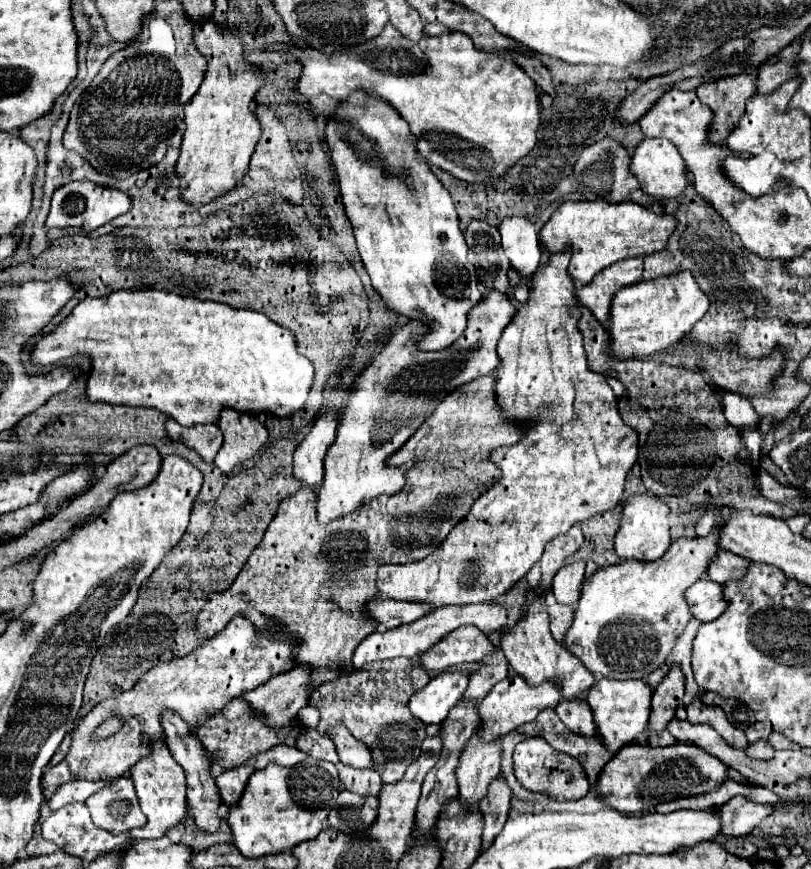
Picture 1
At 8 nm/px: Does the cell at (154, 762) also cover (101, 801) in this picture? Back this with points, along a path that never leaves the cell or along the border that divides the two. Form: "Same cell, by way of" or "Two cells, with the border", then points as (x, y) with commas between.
Two cells, with the border (128, 774), (133, 780), (142, 812), (147, 818), (144, 827), (128, 832)

